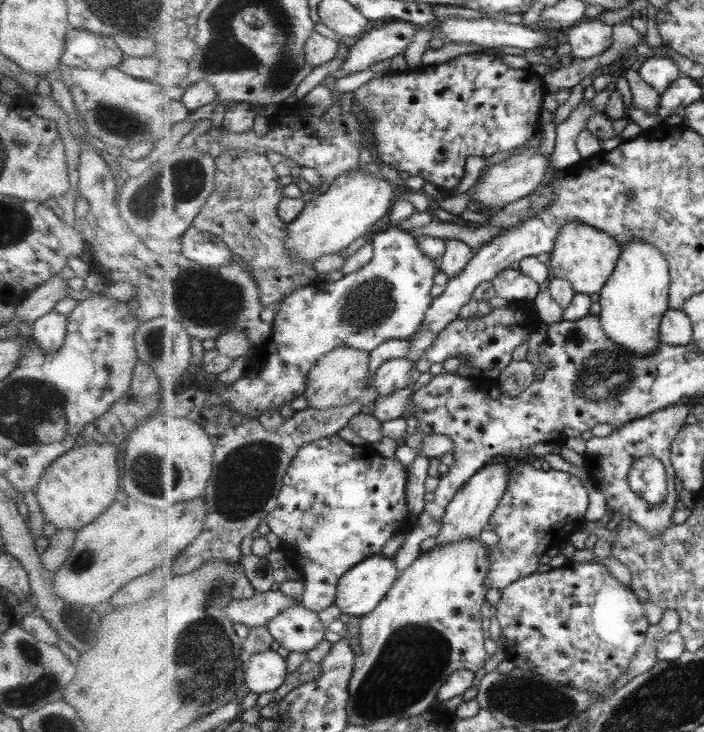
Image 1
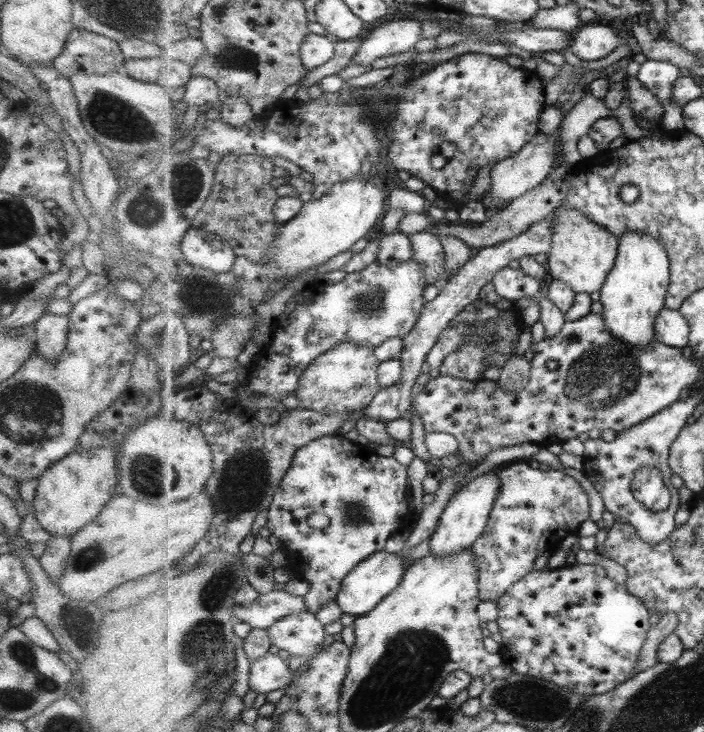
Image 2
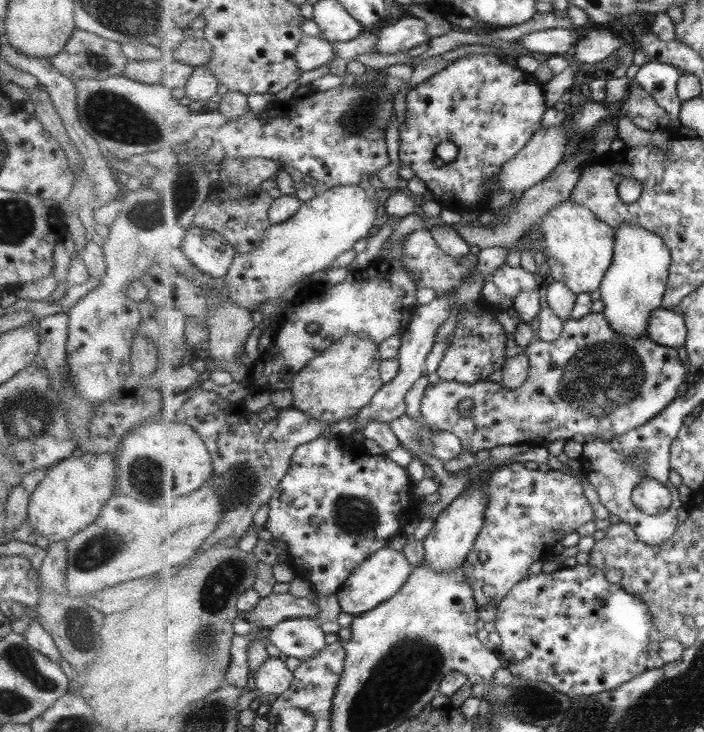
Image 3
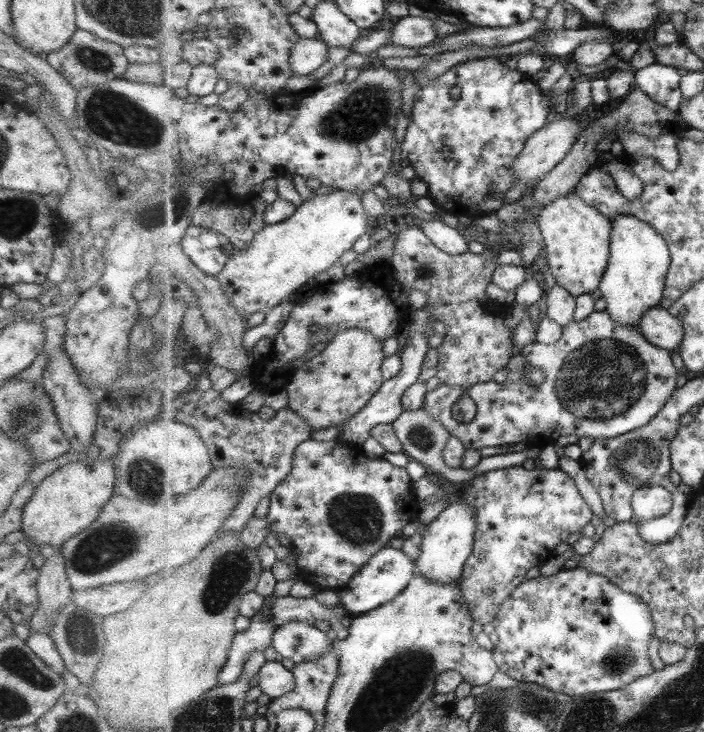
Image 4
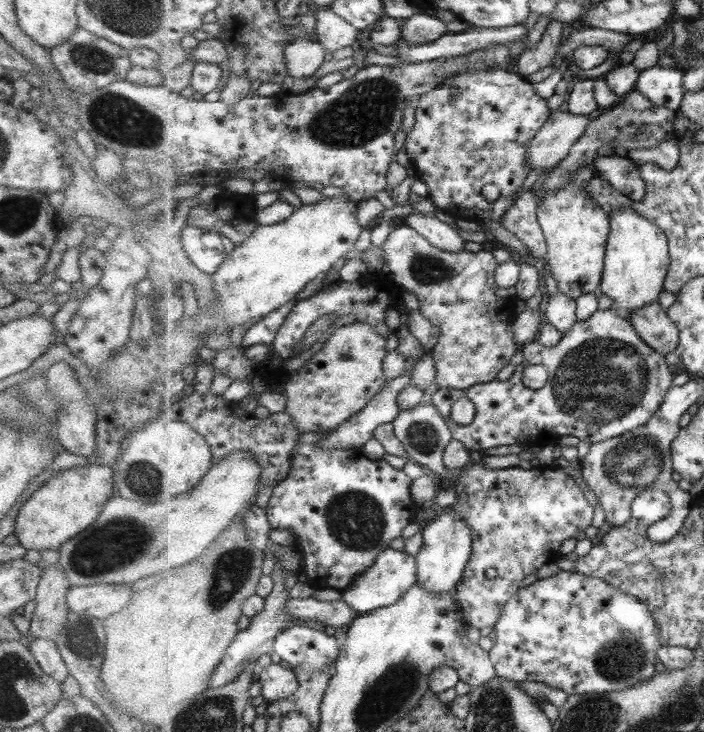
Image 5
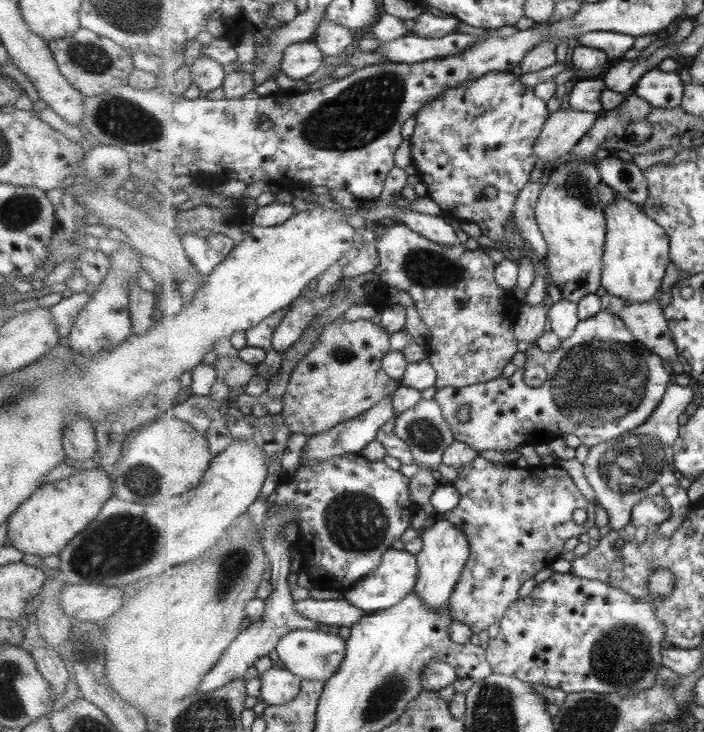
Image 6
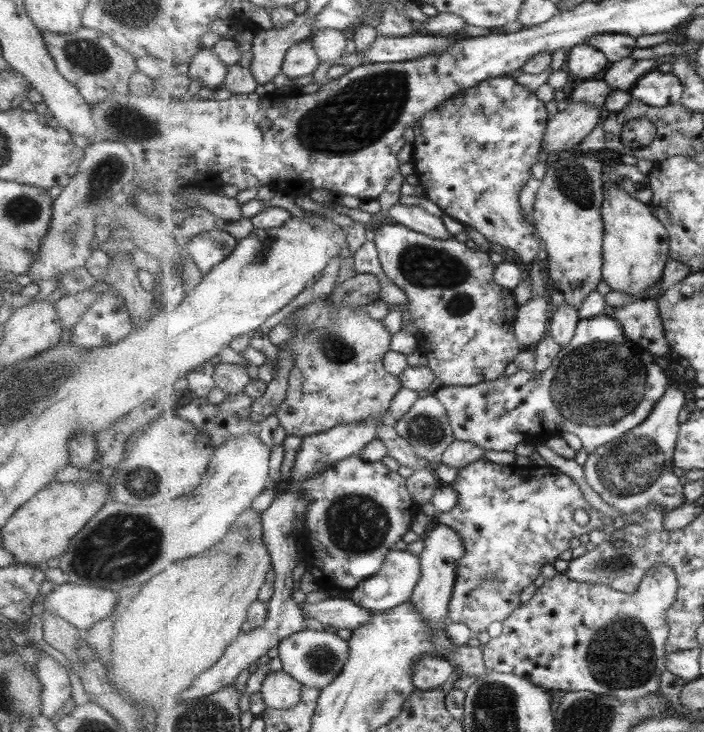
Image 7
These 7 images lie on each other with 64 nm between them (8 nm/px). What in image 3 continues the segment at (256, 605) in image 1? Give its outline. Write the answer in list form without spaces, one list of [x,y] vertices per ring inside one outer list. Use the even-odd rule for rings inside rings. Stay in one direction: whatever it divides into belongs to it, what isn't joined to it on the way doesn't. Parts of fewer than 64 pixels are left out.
[[[288,591],[261,597],[259,605],[253,611],[241,612],[240,616],[252,627],[270,629],[286,620],[301,617],[316,618],[317,614],[319,614],[317,602],[293,596]]]

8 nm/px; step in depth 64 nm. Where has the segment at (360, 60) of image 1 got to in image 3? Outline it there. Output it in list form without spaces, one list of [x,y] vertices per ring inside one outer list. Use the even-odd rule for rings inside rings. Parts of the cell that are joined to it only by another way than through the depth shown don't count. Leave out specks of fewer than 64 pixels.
[[[416,17],[399,19],[395,24],[385,26],[379,34],[379,41],[375,43],[375,54],[393,54],[394,52],[409,52],[422,42],[429,44],[428,27],[423,20]]]

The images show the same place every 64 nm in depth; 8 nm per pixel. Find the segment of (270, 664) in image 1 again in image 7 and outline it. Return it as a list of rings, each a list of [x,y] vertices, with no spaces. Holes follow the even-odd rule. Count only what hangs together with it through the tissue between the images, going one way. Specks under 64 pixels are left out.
[[[275,671],[265,678],[261,692],[268,707],[290,709],[301,702],[303,687],[290,673]]]

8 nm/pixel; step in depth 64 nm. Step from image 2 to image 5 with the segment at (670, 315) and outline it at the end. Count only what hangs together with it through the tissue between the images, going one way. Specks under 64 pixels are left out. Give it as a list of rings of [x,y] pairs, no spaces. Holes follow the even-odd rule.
[[[655,301],[649,306],[631,311],[633,314],[629,316],[629,321],[643,341],[655,351],[674,357],[681,333],[679,327],[671,320],[667,309],[663,309],[659,301]]]

